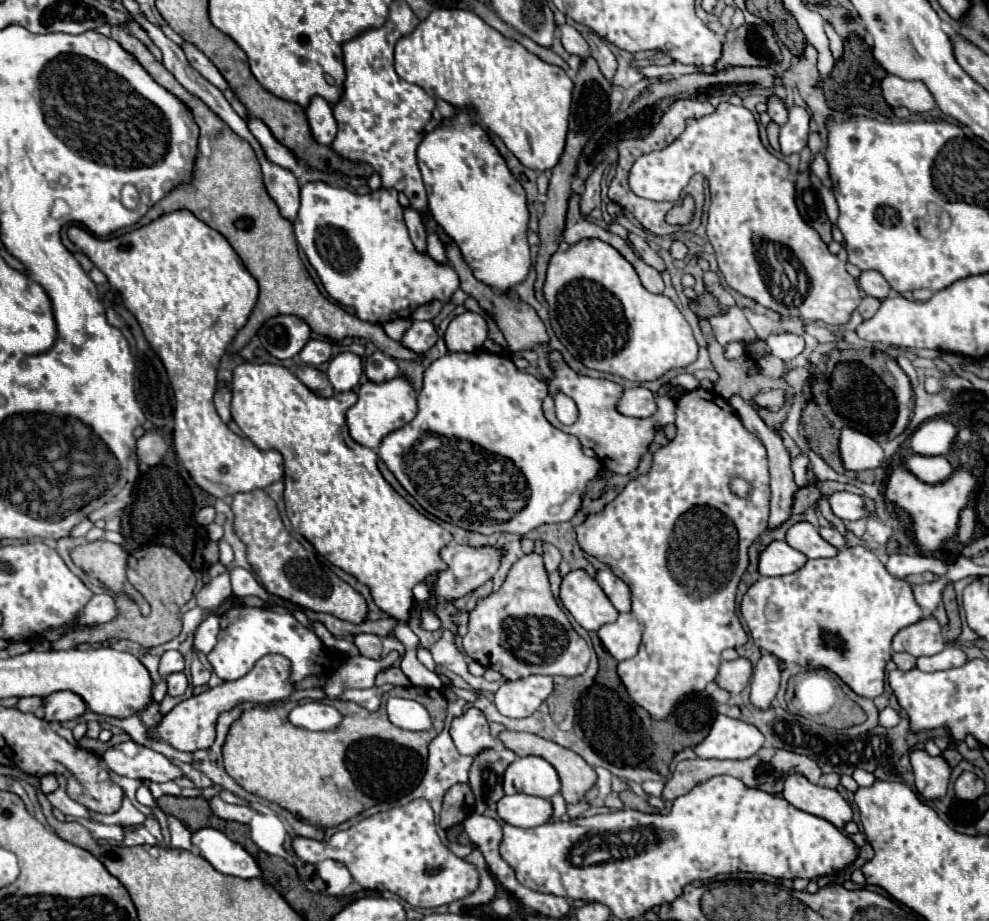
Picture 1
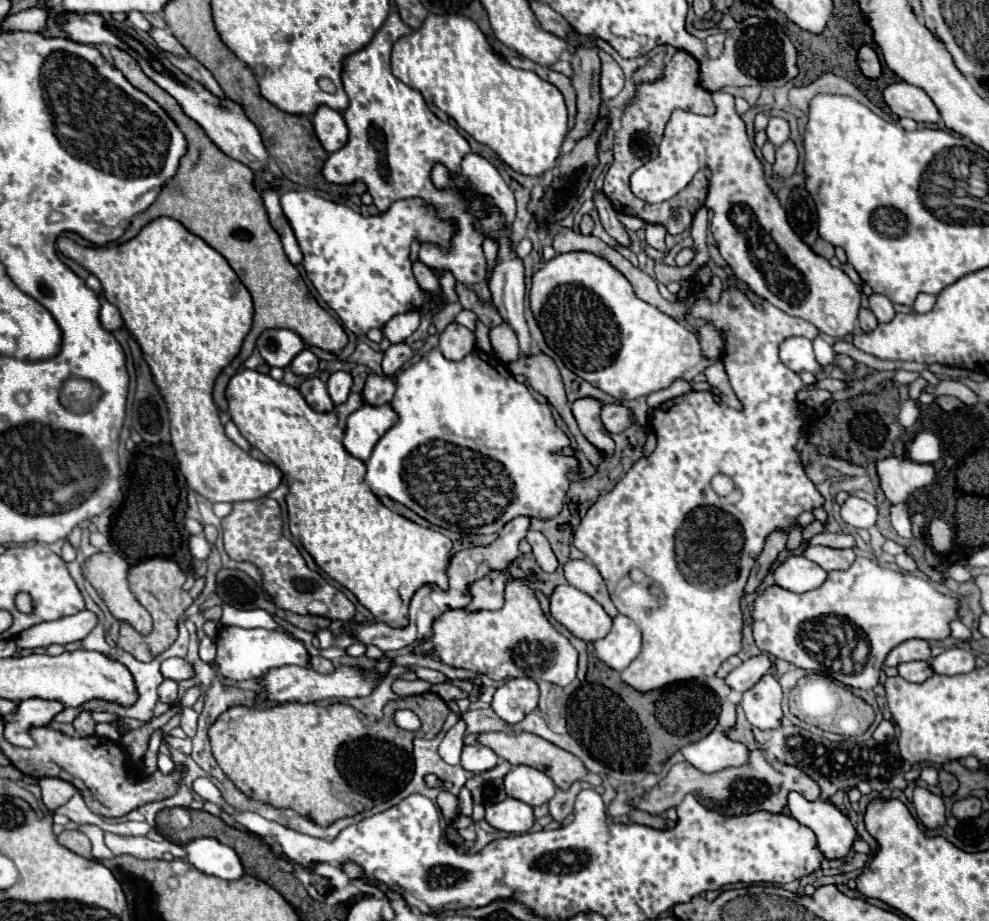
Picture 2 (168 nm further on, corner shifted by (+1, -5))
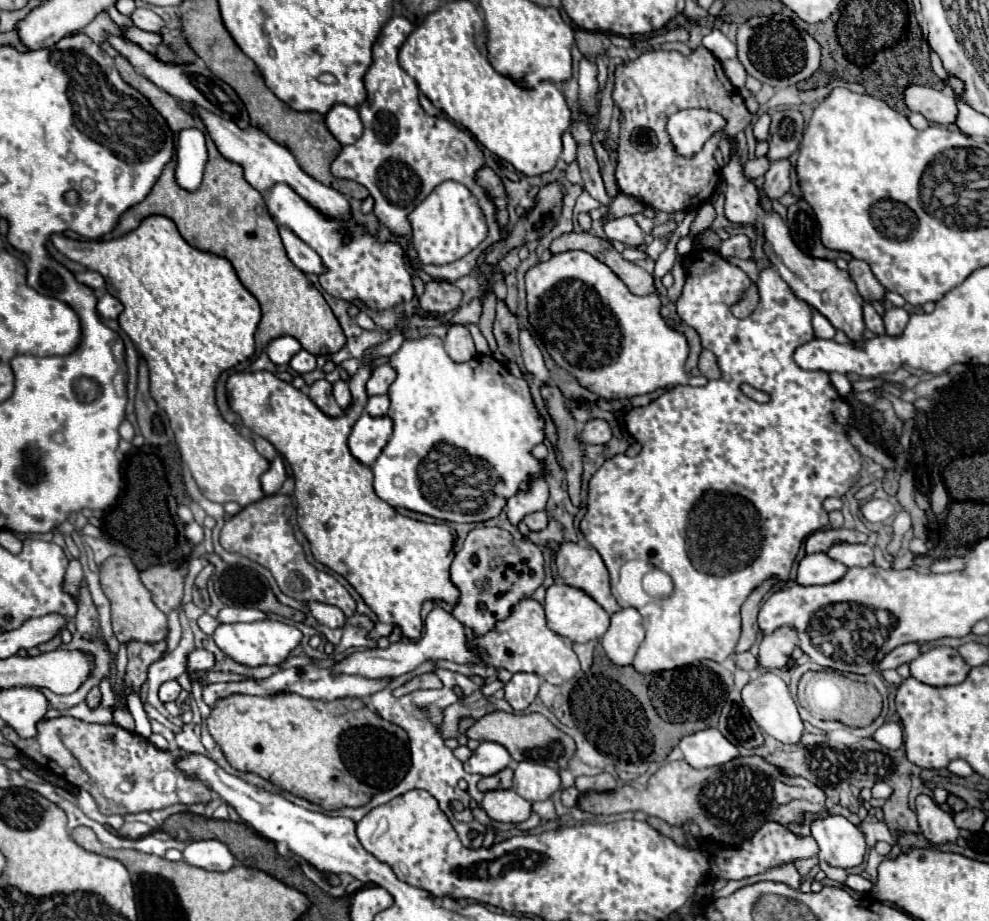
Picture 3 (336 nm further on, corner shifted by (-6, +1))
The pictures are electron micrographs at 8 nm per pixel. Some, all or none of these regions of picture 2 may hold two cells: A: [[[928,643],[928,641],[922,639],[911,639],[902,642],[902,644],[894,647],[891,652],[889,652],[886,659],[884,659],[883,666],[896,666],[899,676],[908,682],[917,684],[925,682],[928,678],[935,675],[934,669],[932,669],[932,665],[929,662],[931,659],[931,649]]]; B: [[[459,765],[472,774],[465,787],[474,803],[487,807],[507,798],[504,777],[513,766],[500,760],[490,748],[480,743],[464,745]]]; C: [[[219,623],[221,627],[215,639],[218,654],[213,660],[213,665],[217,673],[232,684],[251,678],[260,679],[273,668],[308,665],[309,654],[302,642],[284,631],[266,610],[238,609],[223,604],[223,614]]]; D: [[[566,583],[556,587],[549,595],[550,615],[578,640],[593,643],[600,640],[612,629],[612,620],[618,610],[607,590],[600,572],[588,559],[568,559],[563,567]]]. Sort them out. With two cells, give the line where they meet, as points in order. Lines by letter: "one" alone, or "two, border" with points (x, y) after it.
A: two, border (928, 661), (924, 659), (905, 661), (897, 667)
B: two, border (499, 759), (493, 767), (472, 775)
C: two, border (221, 626), (238, 625), (247, 628), (264, 627), (283, 630)
D: two, border (566, 583), (587, 593), (613, 618)

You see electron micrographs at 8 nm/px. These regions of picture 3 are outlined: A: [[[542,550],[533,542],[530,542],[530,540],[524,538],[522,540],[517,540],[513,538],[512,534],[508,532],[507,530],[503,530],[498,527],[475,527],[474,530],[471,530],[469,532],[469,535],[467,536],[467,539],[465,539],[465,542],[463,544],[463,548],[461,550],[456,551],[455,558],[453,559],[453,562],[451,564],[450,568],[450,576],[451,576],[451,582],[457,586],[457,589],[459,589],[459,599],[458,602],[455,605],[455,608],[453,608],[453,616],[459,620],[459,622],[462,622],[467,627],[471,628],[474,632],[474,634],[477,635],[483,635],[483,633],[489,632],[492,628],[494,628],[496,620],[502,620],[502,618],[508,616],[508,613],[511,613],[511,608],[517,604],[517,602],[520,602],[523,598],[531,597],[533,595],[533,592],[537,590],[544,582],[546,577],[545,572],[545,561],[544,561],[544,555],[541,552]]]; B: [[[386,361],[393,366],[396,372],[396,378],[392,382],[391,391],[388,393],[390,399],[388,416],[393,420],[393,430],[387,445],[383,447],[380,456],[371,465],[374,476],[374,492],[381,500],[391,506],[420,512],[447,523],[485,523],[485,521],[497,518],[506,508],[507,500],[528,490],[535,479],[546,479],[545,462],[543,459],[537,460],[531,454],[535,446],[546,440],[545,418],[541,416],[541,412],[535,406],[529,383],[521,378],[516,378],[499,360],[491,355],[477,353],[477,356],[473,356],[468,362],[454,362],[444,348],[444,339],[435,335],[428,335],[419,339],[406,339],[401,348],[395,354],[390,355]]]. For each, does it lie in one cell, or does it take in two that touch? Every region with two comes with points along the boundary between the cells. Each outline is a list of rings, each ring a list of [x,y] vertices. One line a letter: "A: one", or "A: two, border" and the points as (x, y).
A: one
B: one

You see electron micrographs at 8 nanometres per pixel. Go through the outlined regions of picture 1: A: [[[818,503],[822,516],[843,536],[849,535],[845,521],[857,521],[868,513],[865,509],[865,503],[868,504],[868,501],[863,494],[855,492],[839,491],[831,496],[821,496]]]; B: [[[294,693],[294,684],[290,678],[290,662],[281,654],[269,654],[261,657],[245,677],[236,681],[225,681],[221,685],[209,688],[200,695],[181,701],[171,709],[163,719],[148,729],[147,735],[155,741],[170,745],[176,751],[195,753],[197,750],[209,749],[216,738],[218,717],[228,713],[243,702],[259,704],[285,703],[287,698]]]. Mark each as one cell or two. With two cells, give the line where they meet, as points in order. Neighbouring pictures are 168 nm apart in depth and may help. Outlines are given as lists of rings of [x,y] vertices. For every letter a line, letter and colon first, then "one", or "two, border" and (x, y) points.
A: two, border (828, 496), (827, 501), (832, 512), (843, 522)
B: one

